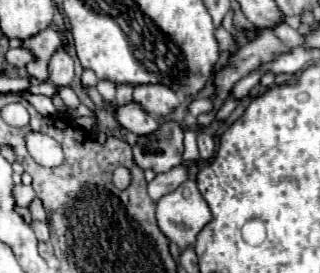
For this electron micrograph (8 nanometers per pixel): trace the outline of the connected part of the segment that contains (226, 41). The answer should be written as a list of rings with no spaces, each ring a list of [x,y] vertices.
[[[218,27],[218,29],[216,29],[216,39],[218,39],[222,51],[230,51],[230,53],[236,51],[236,47],[232,47],[232,45],[234,45],[234,37],[232,37],[224,27]]]

